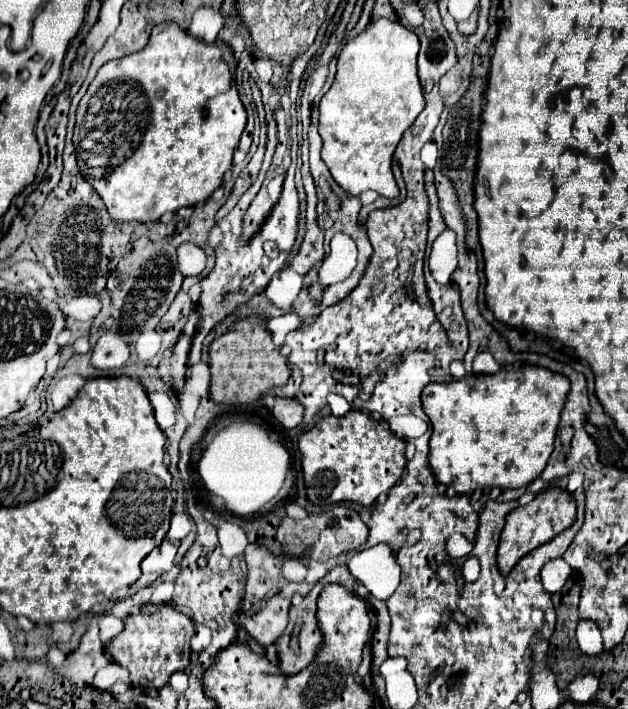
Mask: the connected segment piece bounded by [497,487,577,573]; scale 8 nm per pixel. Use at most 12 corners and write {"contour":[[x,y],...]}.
{"contour":[[547,487],[507,515],[501,573],[575,521],[567,489]]}

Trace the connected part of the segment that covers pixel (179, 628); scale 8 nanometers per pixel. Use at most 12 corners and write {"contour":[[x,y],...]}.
{"contour":[[147,605],[107,645],[133,685],[187,669],[195,625]]}

